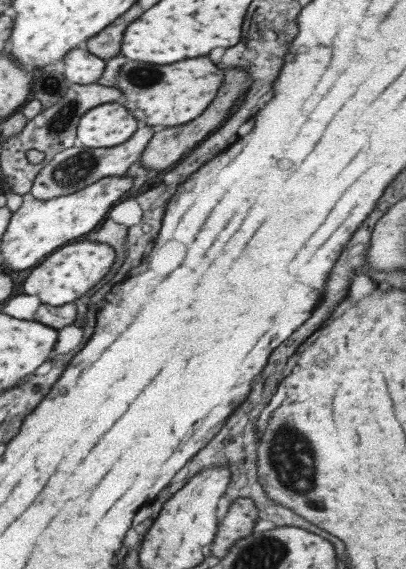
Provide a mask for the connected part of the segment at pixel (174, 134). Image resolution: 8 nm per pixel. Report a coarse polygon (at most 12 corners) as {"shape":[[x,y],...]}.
{"shape":[[241,66],[199,119],[155,133],[143,167],[163,171],[219,129],[248,83]]}

